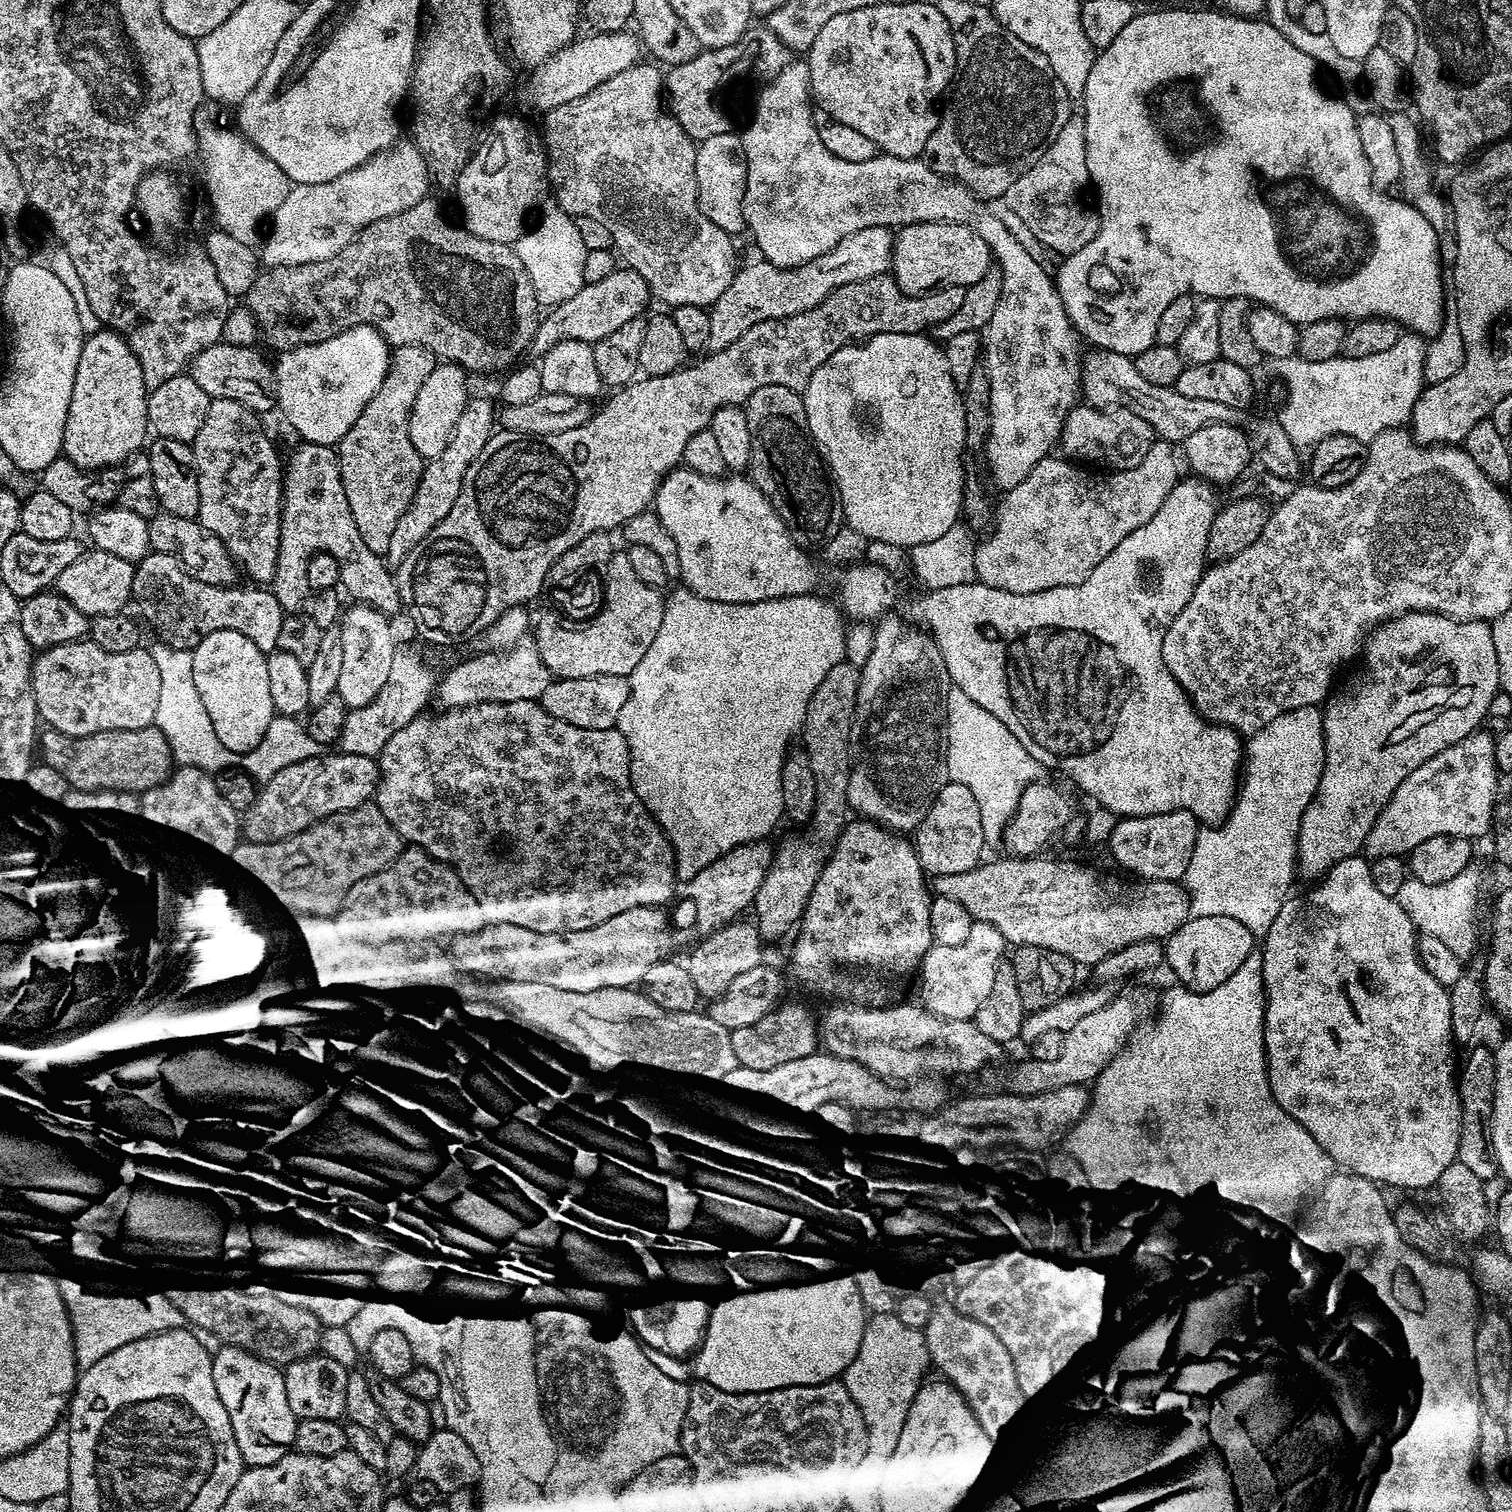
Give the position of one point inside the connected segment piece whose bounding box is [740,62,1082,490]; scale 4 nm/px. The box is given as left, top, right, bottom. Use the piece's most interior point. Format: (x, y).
(800, 201)

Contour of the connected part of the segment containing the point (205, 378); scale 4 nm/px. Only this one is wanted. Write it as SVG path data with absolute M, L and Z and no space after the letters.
M212 344L197 356L191 357L190 375L206 394L213 398L234 398L242 406L252 409L257 414L273 411L276 404L276 374L271 363L264 361L255 347L246 344Z

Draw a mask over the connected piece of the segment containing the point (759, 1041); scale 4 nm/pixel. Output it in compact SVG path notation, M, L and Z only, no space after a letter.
M784 1002L765 1014L758 1022L754 1022L754 1026L731 1029L730 1046L734 1046L734 1058L739 1067L771 1070L817 1051L818 1020L802 1005Z

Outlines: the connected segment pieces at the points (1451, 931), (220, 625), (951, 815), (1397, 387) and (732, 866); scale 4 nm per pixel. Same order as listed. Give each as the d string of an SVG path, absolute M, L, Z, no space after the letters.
M1469 866L1454 874L1454 878L1446 878L1446 882L1424 884L1413 879L1410 886L1398 890L1395 898L1415 928L1440 939L1452 953L1468 958L1476 948L1476 911L1480 908L1480 887L1483 884L1483 874L1476 866Z
M150 551L136 564L132 600L134 608L136 604L144 615L143 623L156 631L155 639L172 648L191 650L206 634L214 634L214 630L238 630L238 634L246 634L258 650L266 654L277 651L278 630L286 615L278 606L278 598L264 586L240 587L223 588L198 582L170 554Z
M951 782L942 786L938 798L934 798L926 818L914 833L914 843L920 865L932 878L942 874L966 874L981 863L983 856L980 855L986 849L982 814L978 810L974 794L970 794L967 786Z
M1409 331L1401 333L1398 341L1384 353L1370 354L1369 357L1339 356L1323 362L1306 362L1295 355L1271 360L1268 367L1286 386L1286 398L1276 418L1298 448L1313 447L1330 436L1354 437L1367 444L1386 429L1403 427L1411 421L1413 408L1426 387L1425 360L1422 338Z
M767 839L751 840L722 854L722 858L710 862L706 870L698 870L694 878L687 880L688 900L692 903L692 924L701 935L719 932L727 924L739 921L743 917L740 915L755 905L758 886L762 886L772 864L774 848L768 843Z

